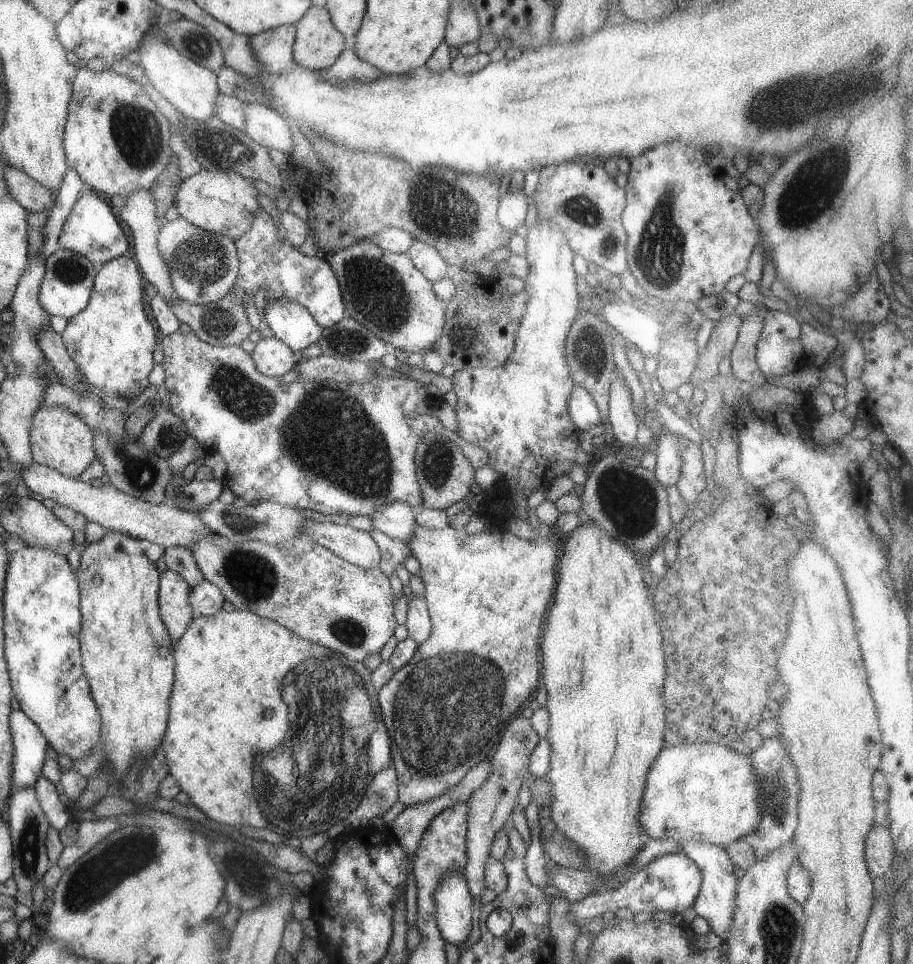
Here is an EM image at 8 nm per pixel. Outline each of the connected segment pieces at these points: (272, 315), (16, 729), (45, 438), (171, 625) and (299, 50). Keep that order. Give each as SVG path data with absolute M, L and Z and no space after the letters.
M285 299L270 300L265 314L265 326L272 329L274 337L282 340L294 353L317 343L323 336L323 329L299 303Z
M15 707L10 720L14 739L14 772L11 772L10 794L12 796L12 791L16 788L35 788L43 774L43 765L52 754L43 731L21 709Z
M42 406L36 413L31 429L31 448L34 462L63 476L79 478L97 458L92 428L76 413L60 406Z
M172 570L159 574L159 614L174 642L177 642L193 620L189 604L191 588Z
M312 6L295 25L293 58L298 66L324 71L330 69L350 44L328 18L326 8Z

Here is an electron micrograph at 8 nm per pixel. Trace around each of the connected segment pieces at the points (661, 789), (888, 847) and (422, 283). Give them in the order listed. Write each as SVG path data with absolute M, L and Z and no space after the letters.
M680 743L665 747L652 764L647 776L642 804L640 825L652 839L668 839L680 843L697 841L727 848L732 842L755 832L760 826L760 804L762 775L751 764L751 752L738 754L731 746L717 743Z
M885 827L872 828L865 841L865 860L872 879L882 877L891 869L895 847Z
M363 239L336 251L328 262L338 278L346 316L362 323L389 346L407 351L409 355L432 350L432 344L442 334L445 305L433 292L433 283L413 266L406 253L390 253Z

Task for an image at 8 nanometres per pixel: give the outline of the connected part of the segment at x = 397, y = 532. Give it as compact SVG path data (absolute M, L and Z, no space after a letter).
M395 501L381 505L374 514L370 516L374 529L383 532L386 536L402 541L408 545L417 530L416 512L403 501Z

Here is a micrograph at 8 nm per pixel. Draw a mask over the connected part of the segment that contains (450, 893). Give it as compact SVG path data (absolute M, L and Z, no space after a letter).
M463 872L447 873L435 889L435 924L442 939L459 946L470 936L473 897Z

